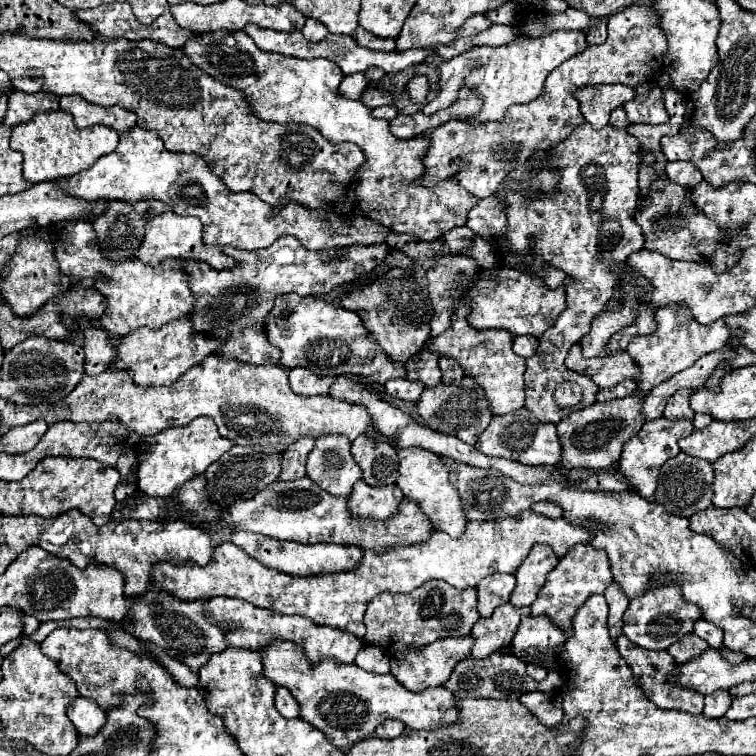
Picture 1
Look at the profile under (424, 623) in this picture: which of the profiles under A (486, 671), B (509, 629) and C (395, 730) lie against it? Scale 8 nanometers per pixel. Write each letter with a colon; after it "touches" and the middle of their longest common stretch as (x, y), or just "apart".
A: apart
B: touches (473, 625)
C: apart

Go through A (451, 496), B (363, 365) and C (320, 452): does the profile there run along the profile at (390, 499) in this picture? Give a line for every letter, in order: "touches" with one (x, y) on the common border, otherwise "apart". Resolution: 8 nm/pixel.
A: touches (401, 490)
B: apart
C: touches (353, 487)

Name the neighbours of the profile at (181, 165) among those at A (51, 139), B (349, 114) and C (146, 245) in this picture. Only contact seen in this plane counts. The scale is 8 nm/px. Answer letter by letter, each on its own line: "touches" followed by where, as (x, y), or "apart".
A: touches (94, 162)
B: touches (373, 220)
C: touches (201, 226)

